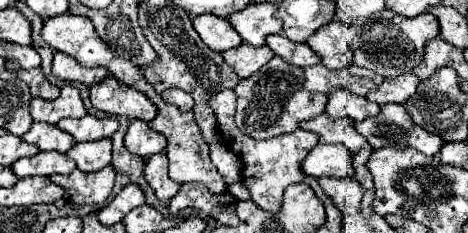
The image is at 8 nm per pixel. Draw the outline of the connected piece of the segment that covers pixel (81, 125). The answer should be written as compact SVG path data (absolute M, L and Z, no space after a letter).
M87 114L79 120L65 118L57 124L57 128L69 132L75 138L75 142L87 142L87 140L101 140L101 138L113 136L113 132L117 132L119 128L119 120L117 118L97 118L97 116Z

